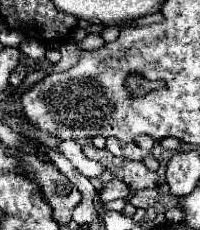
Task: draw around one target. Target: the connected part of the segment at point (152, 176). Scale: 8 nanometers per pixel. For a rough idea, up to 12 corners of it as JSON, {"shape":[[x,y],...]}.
{"shape":[[86,144],[86,158],[100,162],[132,194],[158,186],[158,174],[142,162],[114,158]]}

